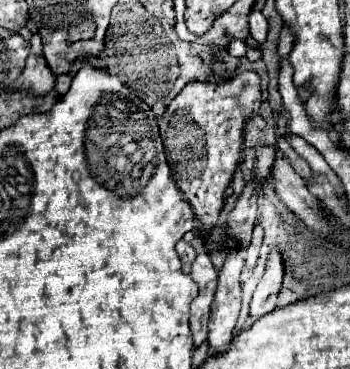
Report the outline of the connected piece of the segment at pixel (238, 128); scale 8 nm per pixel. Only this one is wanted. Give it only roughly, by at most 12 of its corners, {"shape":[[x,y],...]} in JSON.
{"shape":[[261,77],[189,81],[157,119],[173,179],[211,233]]}

